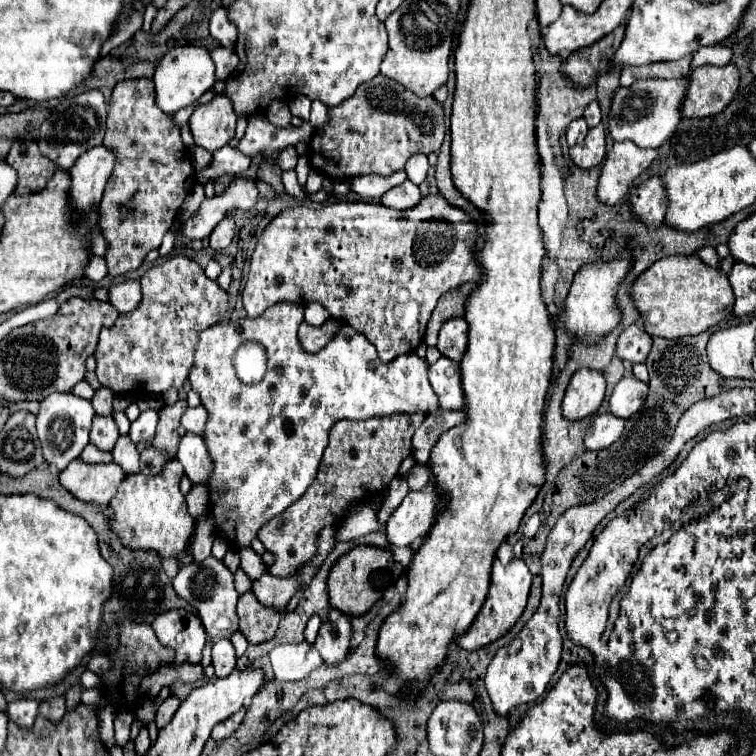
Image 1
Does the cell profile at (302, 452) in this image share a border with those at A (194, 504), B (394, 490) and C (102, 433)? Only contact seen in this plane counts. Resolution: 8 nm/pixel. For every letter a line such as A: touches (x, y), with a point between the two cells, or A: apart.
A: touches (208, 496)
B: apart
C: apart

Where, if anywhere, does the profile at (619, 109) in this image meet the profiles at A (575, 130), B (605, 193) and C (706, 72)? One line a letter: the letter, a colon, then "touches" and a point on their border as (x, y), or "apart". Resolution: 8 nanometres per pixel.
A: apart
B: touches (636, 145)
C: touches (684, 96)

